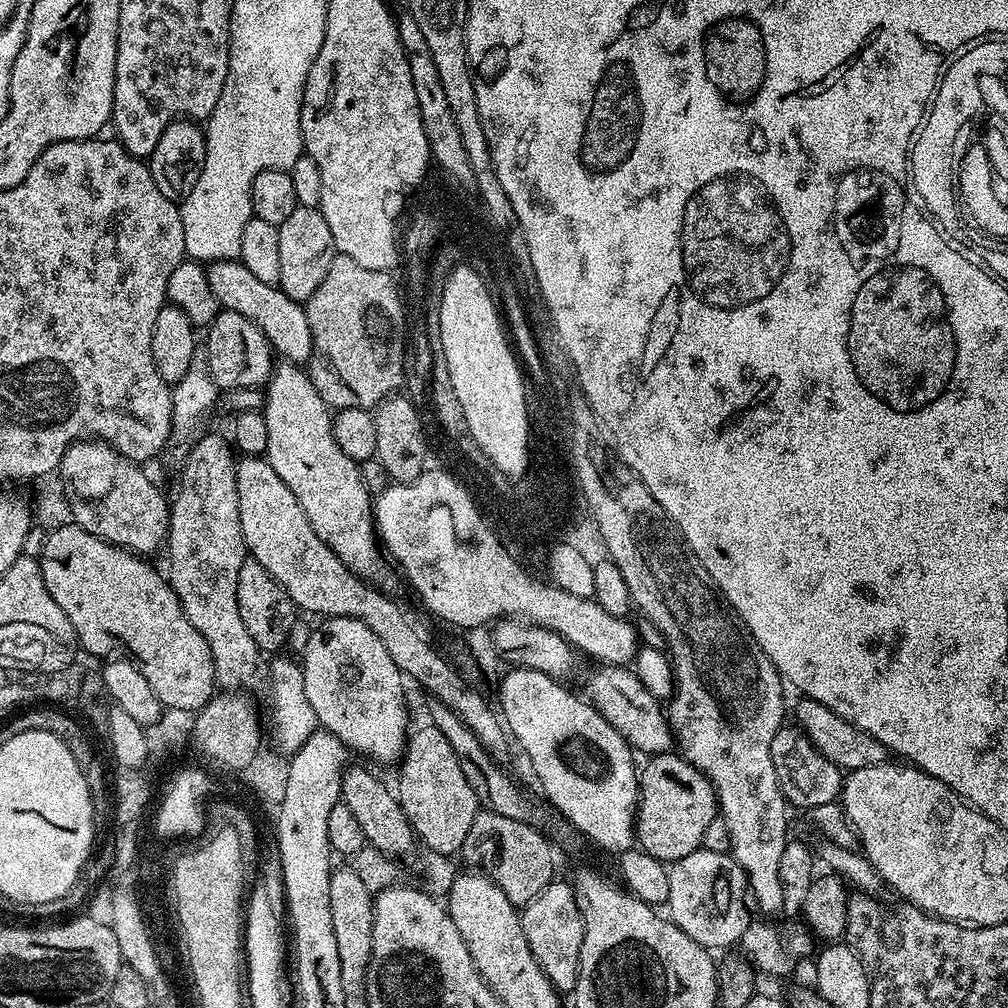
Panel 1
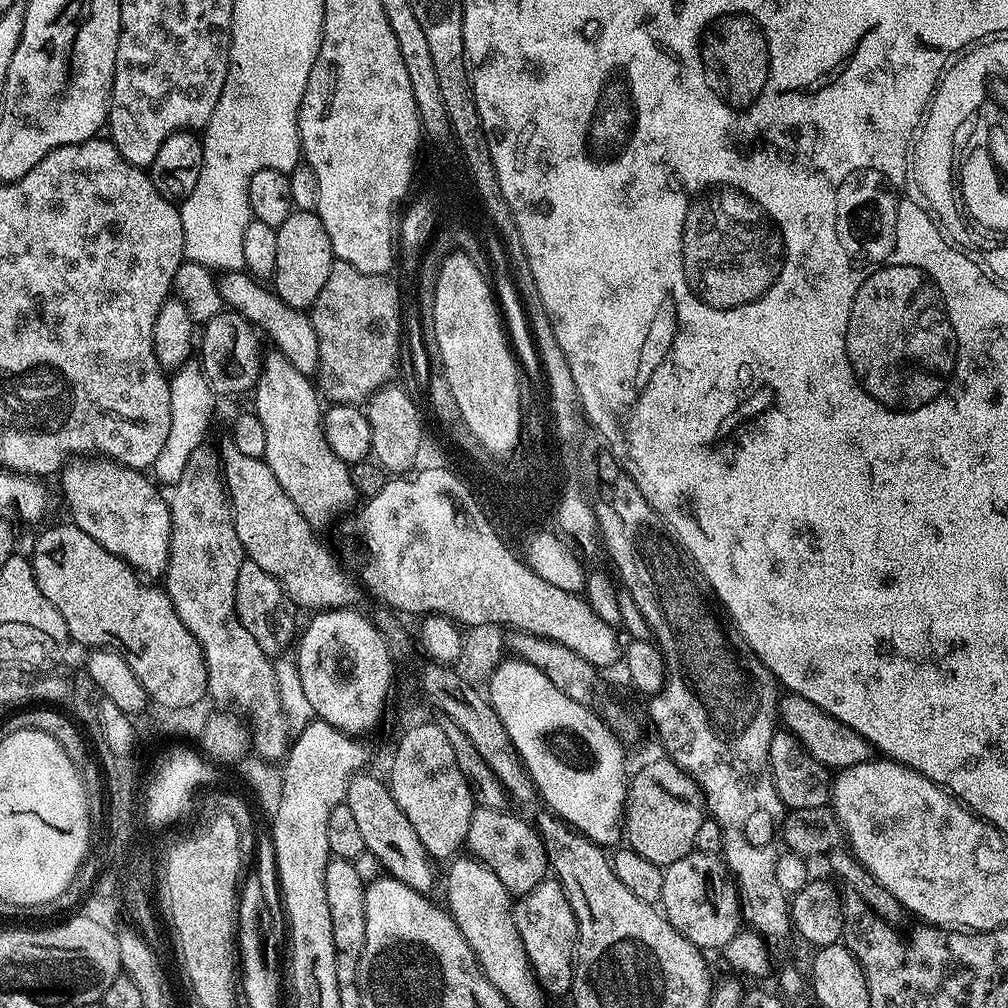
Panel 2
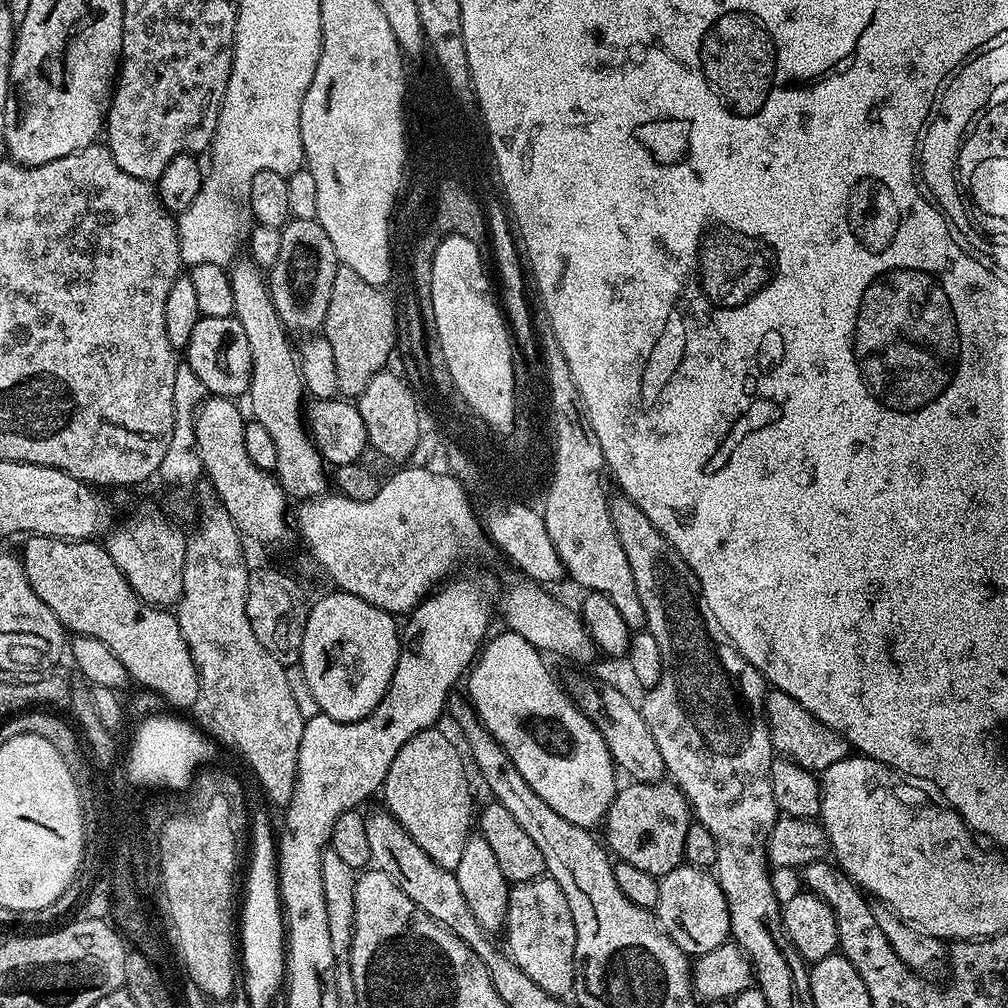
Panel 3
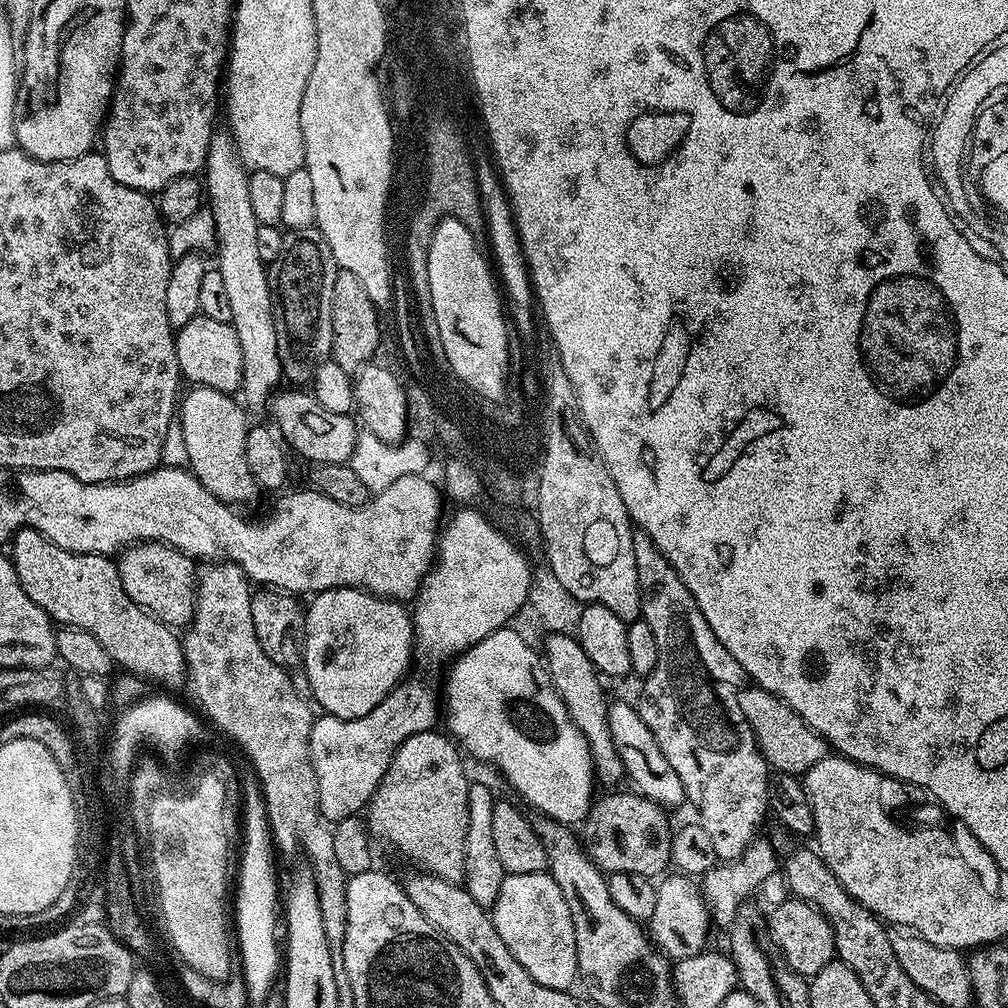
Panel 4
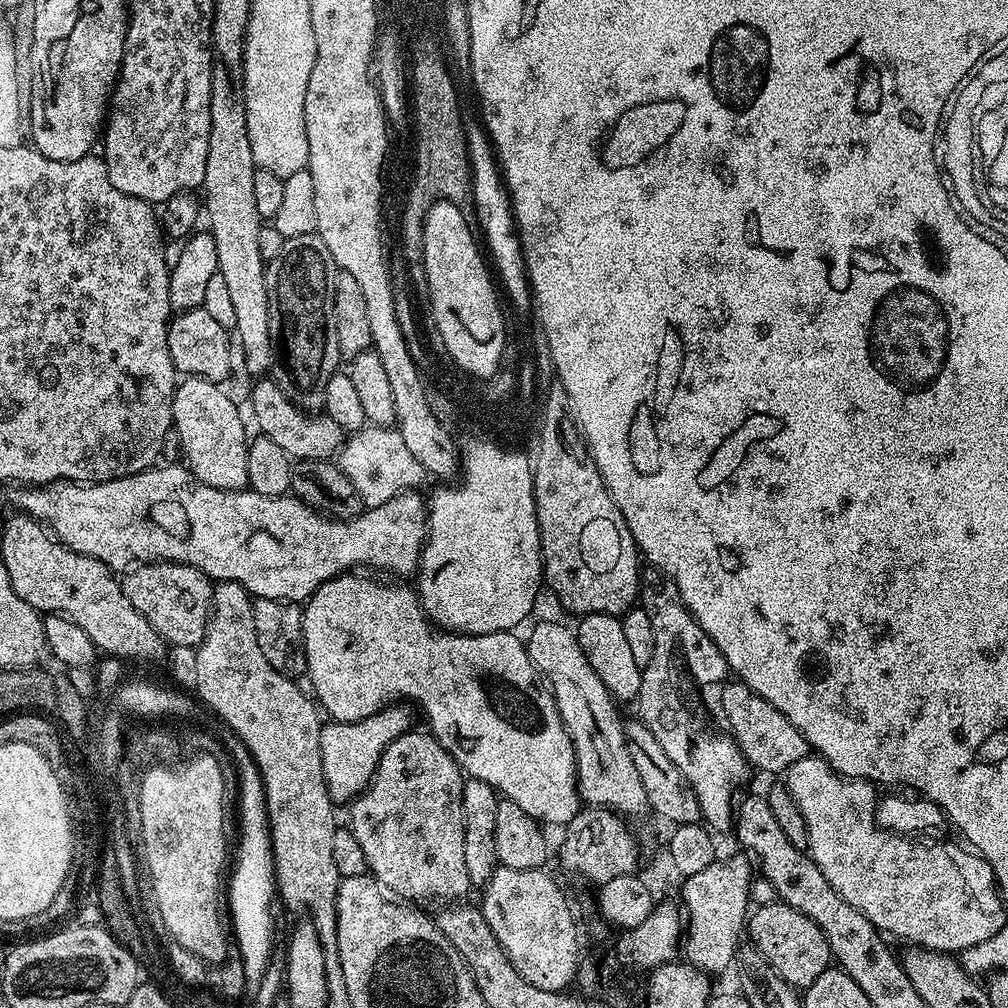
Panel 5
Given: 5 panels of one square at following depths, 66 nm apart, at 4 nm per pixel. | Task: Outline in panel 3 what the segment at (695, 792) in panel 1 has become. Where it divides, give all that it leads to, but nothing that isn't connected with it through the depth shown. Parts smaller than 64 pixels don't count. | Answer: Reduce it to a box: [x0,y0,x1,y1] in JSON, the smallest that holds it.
[603,782,694,878]

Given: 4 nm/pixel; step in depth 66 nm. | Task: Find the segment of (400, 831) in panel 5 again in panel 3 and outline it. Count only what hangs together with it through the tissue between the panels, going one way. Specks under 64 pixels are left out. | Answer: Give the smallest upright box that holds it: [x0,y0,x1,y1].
[382,728,474,870]

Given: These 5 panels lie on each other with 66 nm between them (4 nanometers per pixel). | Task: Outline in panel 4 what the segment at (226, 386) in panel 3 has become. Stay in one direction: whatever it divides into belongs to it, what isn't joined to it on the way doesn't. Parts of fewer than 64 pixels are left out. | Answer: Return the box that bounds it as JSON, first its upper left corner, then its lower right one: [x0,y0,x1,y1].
[175,314,244,394]

